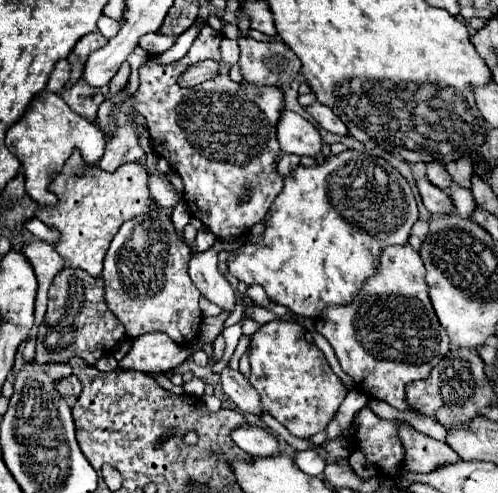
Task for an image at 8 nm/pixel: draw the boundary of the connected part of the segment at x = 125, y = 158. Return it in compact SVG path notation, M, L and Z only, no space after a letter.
M120 94L110 96L98 110L96 120L108 138L106 152L98 162L98 168L102 168L104 172L114 172L126 162L140 162L140 158L144 156L134 124L128 118L128 114L134 112L132 98L134 96L122 100Z

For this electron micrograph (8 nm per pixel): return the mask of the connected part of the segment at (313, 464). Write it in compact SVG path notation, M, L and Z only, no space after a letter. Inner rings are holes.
M304 450L304 452L296 452L294 462L310 476L322 476L324 468L326 468L326 460L316 452L316 450Z

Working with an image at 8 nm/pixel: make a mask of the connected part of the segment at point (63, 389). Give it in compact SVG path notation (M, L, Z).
M70 376L70 378L66 378L66 380L62 380L60 384L58 384L58 392L62 394L62 396L80 396L80 382L78 382L78 378L76 376Z

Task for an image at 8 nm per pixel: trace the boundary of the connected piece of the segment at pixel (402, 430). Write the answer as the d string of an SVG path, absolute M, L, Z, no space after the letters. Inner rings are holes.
M406 422L398 424L398 438L404 446L402 468L408 472L426 474L442 464L454 464L460 460L460 456L446 442L420 434Z

